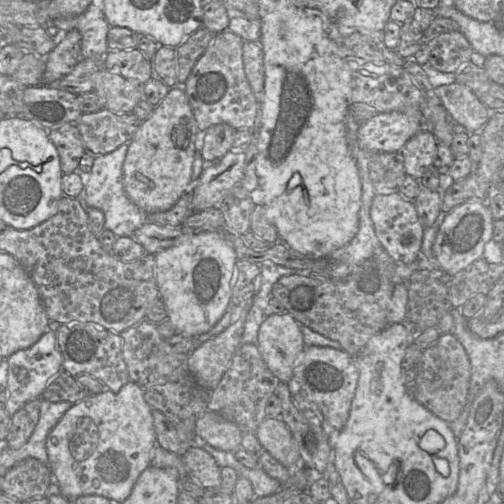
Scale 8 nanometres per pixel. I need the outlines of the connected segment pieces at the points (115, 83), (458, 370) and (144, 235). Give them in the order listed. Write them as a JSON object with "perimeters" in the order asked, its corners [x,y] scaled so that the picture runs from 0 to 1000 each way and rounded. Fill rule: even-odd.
{"perimeters":[[[[208,133],[187,147],[185,181],[198,192],[204,216],[232,226],[264,224],[272,204],[286,192],[282,171]]],[[[897,661],[873,665],[861,685],[839,694],[825,730],[823,792],[883,837],[905,833],[925,800],[935,748],[931,708],[909,673]]],[[[288,438],[258,470],[278,482],[292,502],[308,506],[351,482],[367,462],[387,458],[361,448],[331,450]]]]}

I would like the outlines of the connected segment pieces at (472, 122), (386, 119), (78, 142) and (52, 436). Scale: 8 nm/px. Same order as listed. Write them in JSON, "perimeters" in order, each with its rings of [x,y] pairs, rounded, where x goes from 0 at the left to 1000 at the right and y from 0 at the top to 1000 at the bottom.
{"perimeters":[[[[901,163],[861,173],[861,181],[911,256],[944,264],[966,244],[974,220],[931,173]]],[[[827,214],[748,224],[714,248],[712,290],[730,302],[792,302],[839,252]]],[[[131,244],[95,258],[95,272],[113,296],[125,345],[153,339],[171,296],[149,246]]],[[[256,754],[234,778],[222,778],[208,772],[206,778],[175,784],[165,794],[147,800],[143,808],[129,817],[113,843],[99,855],[91,871],[97,931],[127,986],[137,992],[147,992],[157,984],[202,982],[214,990],[234,994],[236,998],[246,996],[256,986],[278,940],[298,925],[300,897],[310,881],[312,875],[304,841],[302,810],[286,792],[284,772],[260,754]]]]}

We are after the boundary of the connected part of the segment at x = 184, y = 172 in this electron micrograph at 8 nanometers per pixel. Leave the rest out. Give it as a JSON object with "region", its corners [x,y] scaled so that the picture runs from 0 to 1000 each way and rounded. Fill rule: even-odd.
{"region":[[[365,169],[337,175],[300,230],[282,240],[254,286],[244,323],[244,365],[256,395],[288,425],[337,415],[371,379],[381,355],[393,260]]]}

